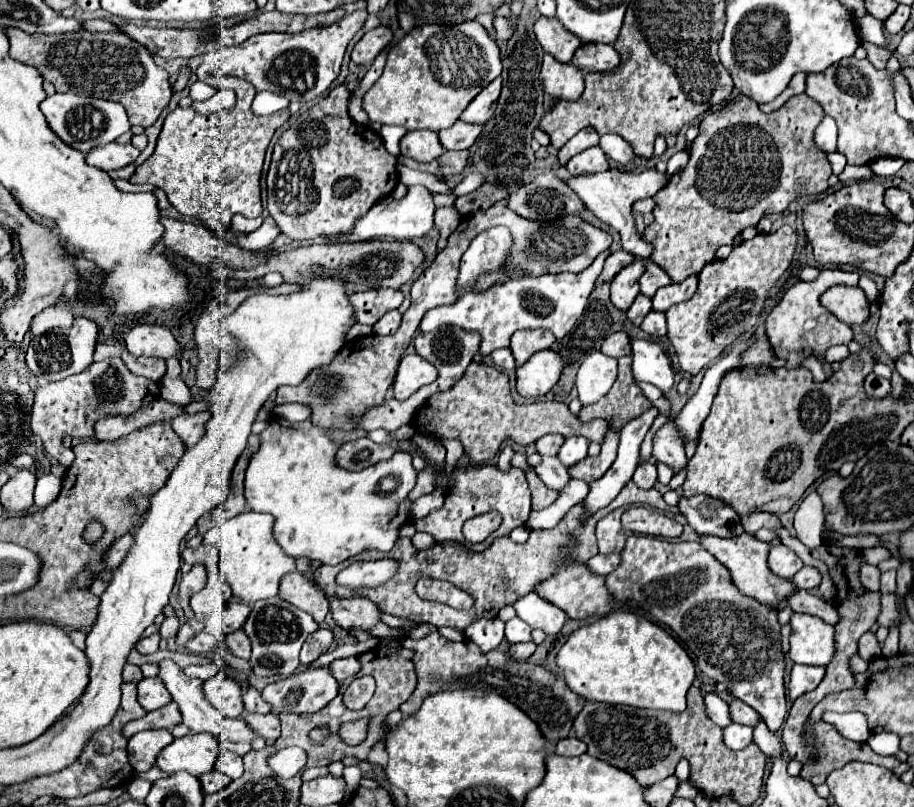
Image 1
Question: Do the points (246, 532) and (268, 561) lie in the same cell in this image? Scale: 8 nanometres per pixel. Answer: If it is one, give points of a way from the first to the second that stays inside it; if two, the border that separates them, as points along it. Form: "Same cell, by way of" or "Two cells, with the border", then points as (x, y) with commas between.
Same cell, by way of (268, 556)

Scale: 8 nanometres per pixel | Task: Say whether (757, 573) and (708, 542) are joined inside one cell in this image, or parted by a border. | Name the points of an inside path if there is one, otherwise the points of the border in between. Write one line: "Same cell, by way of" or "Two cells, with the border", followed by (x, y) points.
Same cell, by way of (731, 550)

